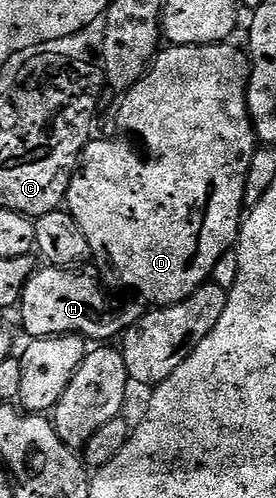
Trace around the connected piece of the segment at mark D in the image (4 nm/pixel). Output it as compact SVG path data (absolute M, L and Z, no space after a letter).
M215 44L213 46L176 46L167 45L159 49L155 59L150 63L146 76L141 78L132 89L121 95L122 107L118 110L118 130L126 134L126 138L95 137L86 145L82 153L80 165L70 182L64 203L65 209L80 224L84 236L88 236L91 255L103 254L110 261L112 269L118 273L118 278L127 286L127 291L133 292L139 299L153 304L155 307L171 306L196 292L198 286L211 281L218 261L226 253L235 249L238 241L238 231L242 229L244 217L244 188L248 180L248 168L252 164L254 151L260 143L254 132L254 124L250 110L246 107L246 87L250 85L251 65L249 57L242 54L231 44Z

